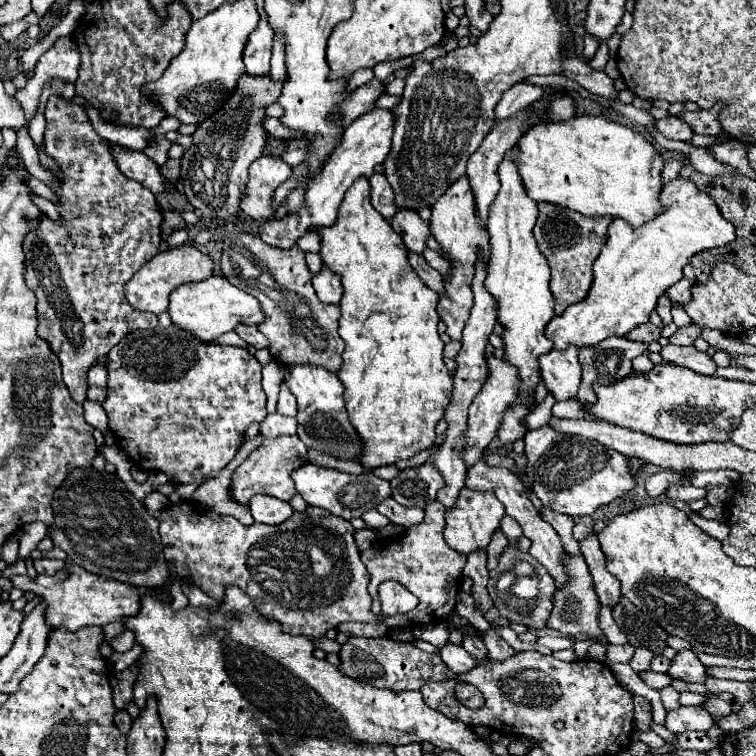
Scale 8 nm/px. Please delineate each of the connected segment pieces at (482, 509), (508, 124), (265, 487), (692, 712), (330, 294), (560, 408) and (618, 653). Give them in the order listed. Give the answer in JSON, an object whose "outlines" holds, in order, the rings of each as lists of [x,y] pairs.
{"outlines":[[[[462,488],[454,508],[446,512],[444,540],[448,542],[450,548],[454,548],[462,554],[470,554],[478,548],[486,548],[492,532],[500,526],[502,516],[504,516],[504,506],[500,506],[500,500],[496,500],[494,492],[480,492],[480,490]]],[[[534,102],[530,108],[526,108],[524,112],[518,112],[516,116],[512,116],[512,120],[504,120],[500,122],[496,128],[492,128],[492,132],[484,138],[484,144],[468,158],[468,180],[470,180],[470,186],[472,186],[472,192],[474,192],[474,198],[476,198],[476,218],[480,224],[486,224],[488,222],[488,212],[490,212],[490,204],[494,202],[498,190],[500,190],[500,180],[498,180],[498,174],[496,174],[496,168],[504,156],[504,152],[508,148],[512,148],[516,144],[516,140],[522,136],[522,132],[526,128],[530,128],[530,122],[528,122],[528,112],[530,110],[536,110],[540,112],[544,108],[544,102]]],[[[280,436],[280,440],[268,442],[258,446],[246,460],[244,464],[234,472],[232,476],[232,494],[238,502],[248,504],[254,494],[270,494],[280,500],[290,500],[296,494],[294,488],[294,478],[292,472],[308,464],[308,448],[302,444],[298,436]]],[[[680,706],[674,712],[666,714],[666,728],[674,734],[689,731],[707,732],[714,724],[714,719],[702,706]]],[[[322,268],[318,276],[314,276],[314,290],[318,294],[318,298],[324,304],[340,304],[342,300],[342,284],[340,284],[340,276],[336,276],[334,272],[328,272],[328,268]]],[[[569,399],[565,401],[559,401],[552,407],[552,414],[556,418],[588,418],[588,420],[594,420],[582,404],[575,399]]],[[[608,644],[604,662],[610,667],[616,663],[629,663],[633,655],[634,646],[630,646],[630,644],[626,644],[626,646],[612,646],[612,644]]]]}

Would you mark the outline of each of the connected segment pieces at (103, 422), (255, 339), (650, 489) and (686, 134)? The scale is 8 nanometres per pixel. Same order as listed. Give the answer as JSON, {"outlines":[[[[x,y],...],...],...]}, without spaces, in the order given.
{"outlines":[[[[86,400],[84,402],[84,418],[88,420],[88,424],[96,426],[102,434],[110,432],[110,426],[108,426],[108,416],[104,412],[104,408],[92,400]]],[[[244,326],[244,328],[236,328],[236,334],[240,338],[244,338],[248,344],[252,344],[254,348],[268,348],[268,340],[258,332],[256,326]]],[[[660,470],[658,474],[654,474],[646,480],[646,494],[648,494],[648,498],[656,498],[656,496],[664,494],[670,484],[678,484],[678,482],[680,482],[680,474],[670,472],[670,470]]],[[[666,116],[666,118],[658,120],[656,126],[670,140],[690,140],[694,136],[694,132],[688,126],[688,122],[682,120],[680,116]]]]}

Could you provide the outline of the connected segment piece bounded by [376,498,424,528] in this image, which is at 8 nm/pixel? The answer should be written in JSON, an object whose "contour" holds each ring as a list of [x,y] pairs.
{"contour":[[[394,498],[384,500],[376,510],[378,510],[380,514],[384,514],[390,522],[394,522],[394,524],[398,524],[398,526],[404,526],[404,528],[416,526],[416,524],[420,524],[420,520],[424,520],[424,510],[400,506]]]}

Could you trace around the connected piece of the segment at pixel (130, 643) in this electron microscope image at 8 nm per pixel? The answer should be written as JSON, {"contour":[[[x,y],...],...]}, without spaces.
{"contour":[[[126,630],[124,633],[115,636],[109,641],[109,645],[116,651],[124,653],[130,650],[135,644],[135,635],[132,631]]]}

